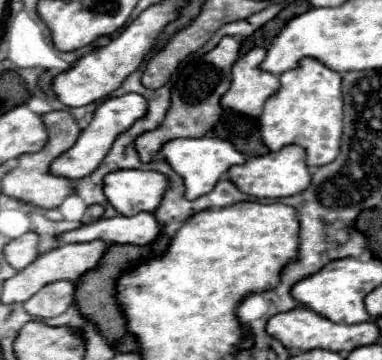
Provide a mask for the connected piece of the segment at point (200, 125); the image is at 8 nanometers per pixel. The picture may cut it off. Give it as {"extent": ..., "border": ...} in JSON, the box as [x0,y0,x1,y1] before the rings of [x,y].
{"extent":[134,37,238,163],"border":[[[222,37],[220,43],[184,65],[178,67],[174,79],[172,79],[172,91],[170,91],[170,109],[160,123],[160,127],[146,131],[134,139],[134,147],[144,163],[152,161],[152,155],[160,153],[160,147],[166,141],[178,139],[178,137],[202,137],[206,135],[218,121],[222,107],[220,107],[220,97],[228,91],[230,87],[230,71],[232,65],[238,59],[238,41],[234,37]]]}

